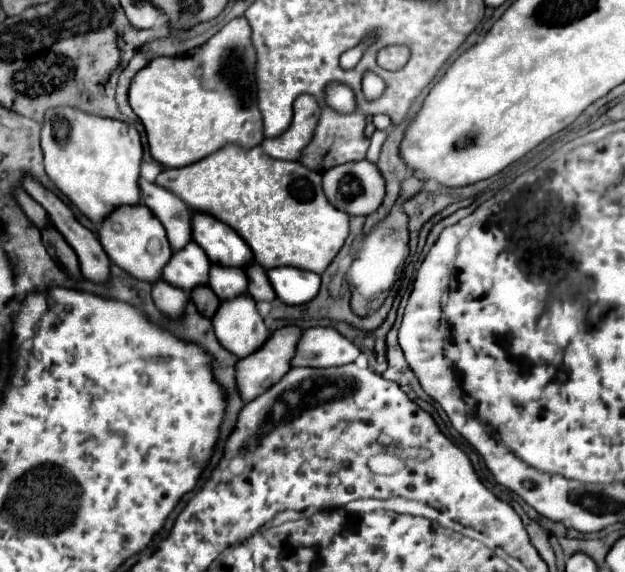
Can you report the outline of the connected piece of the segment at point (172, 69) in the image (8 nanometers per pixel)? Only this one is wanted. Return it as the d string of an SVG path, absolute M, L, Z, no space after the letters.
M238 17L228 21L212 39L184 57L158 57L146 65L130 85L130 105L146 127L152 157L164 167L172 169L192 165L226 145L238 145L246 149L260 145L264 141L264 133L262 115L256 105L254 63L256 55L250 43L250 25L244 17Z

